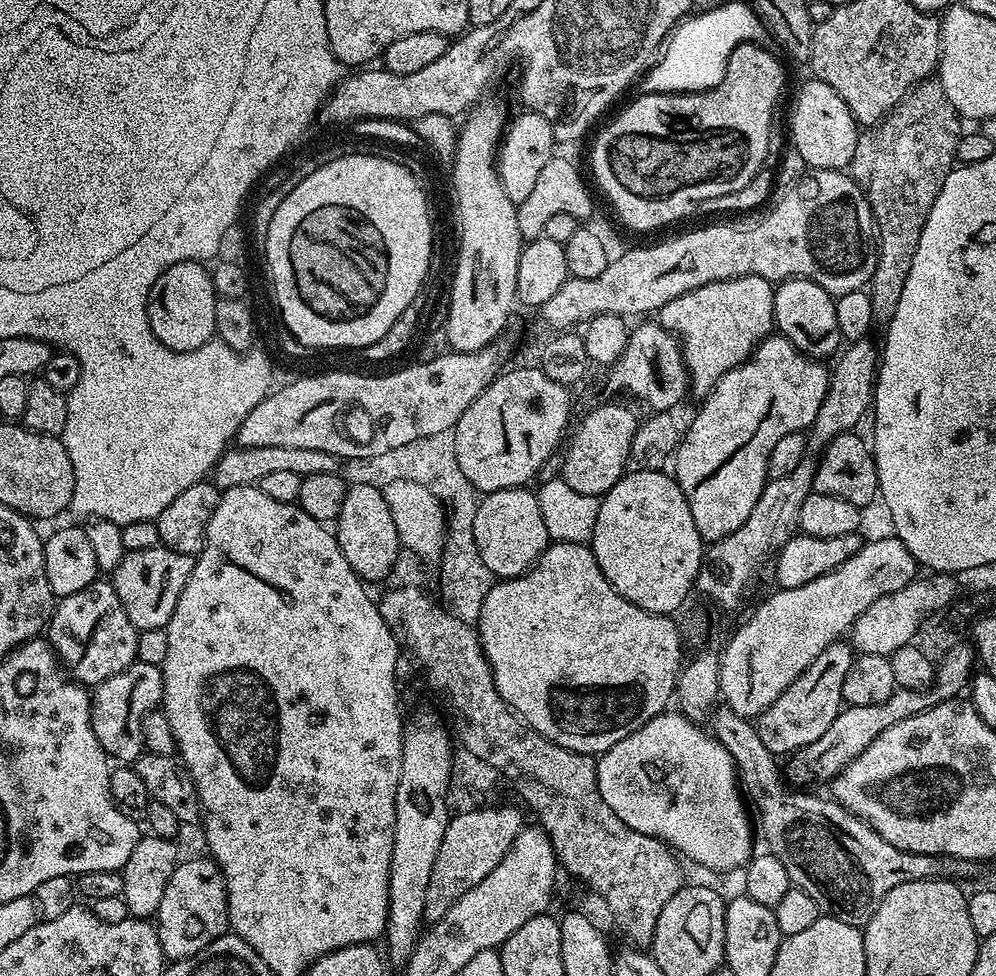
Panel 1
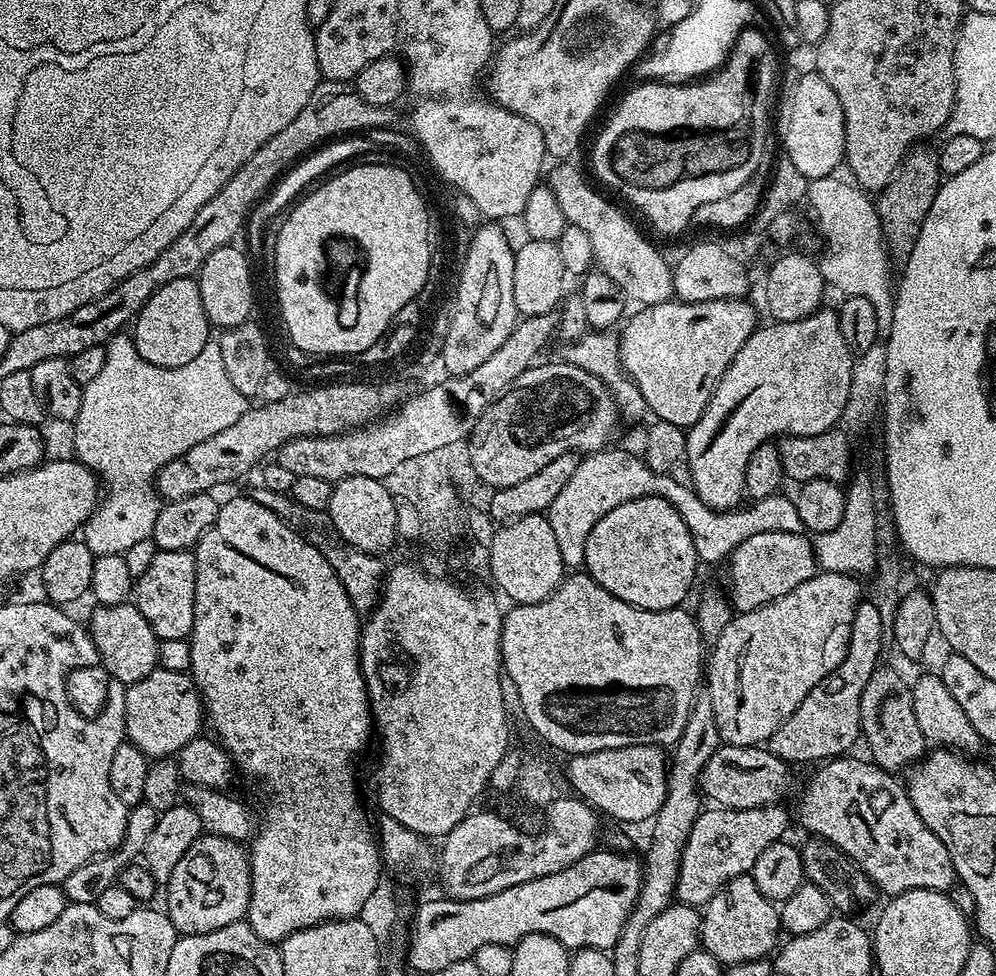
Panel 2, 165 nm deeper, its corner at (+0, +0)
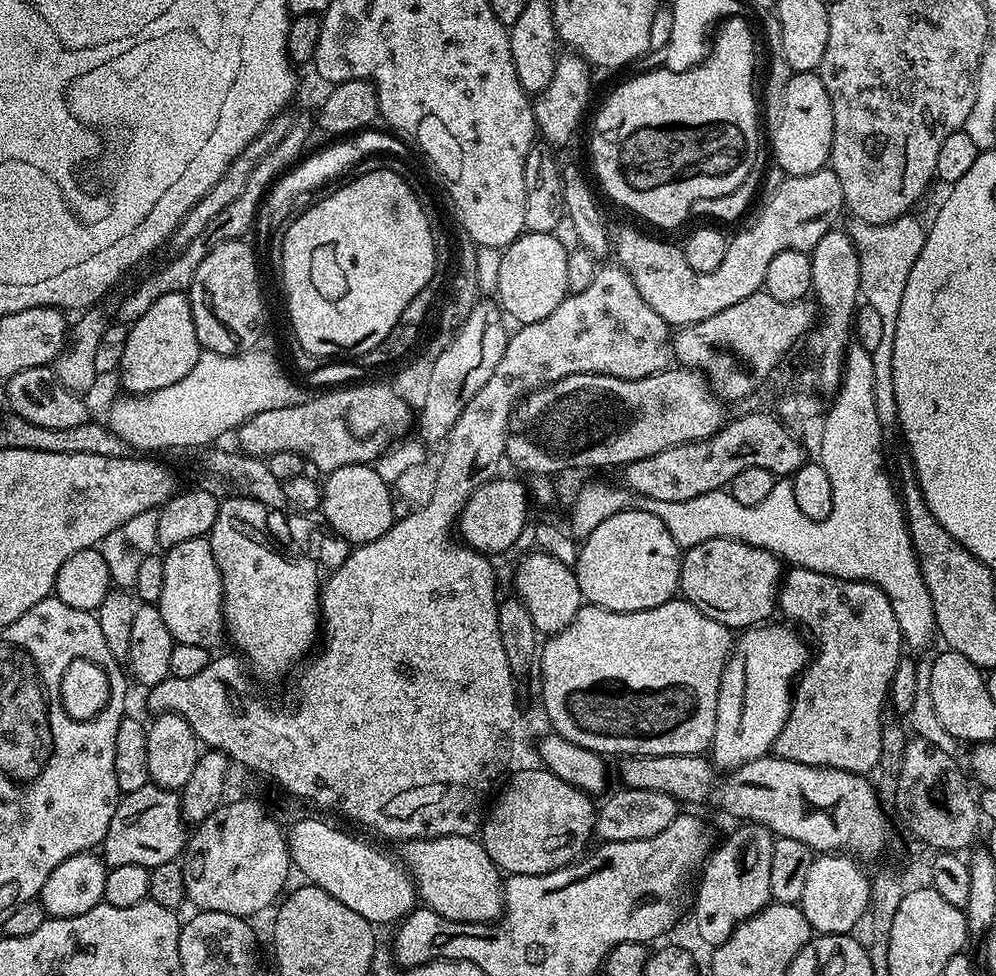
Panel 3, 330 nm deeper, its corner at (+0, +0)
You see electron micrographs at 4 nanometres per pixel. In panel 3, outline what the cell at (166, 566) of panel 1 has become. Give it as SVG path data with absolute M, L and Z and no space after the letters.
M203 536L190 538L190 542L178 542L178 546L167 549L163 558L162 598L158 607L162 622L166 622L166 630L170 630L177 644L215 650L220 639L225 639L226 629L222 578L211 543Z

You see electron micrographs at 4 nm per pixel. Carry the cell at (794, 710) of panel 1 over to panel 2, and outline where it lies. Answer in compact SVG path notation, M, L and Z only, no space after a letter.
M862 602L856 608L852 629L848 635L848 652L844 655L844 663L836 671L829 674L821 684L814 686L806 698L802 698L802 706L774 730L774 734L766 742L769 752L774 753L778 758L782 758L785 764L795 766L795 764L808 764L811 760L815 762L827 762L833 758L839 758L856 744L856 739L861 739L860 731L860 707L862 706L862 690L866 690L866 682L870 682L870 674L881 663L882 657L882 621L878 614L878 608L871 602Z

